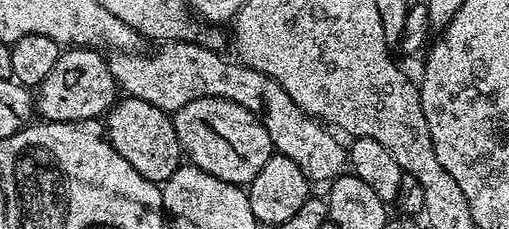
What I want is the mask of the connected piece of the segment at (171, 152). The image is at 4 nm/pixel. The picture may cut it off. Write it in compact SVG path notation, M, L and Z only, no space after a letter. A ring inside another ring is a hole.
M122 96L110 107L104 118L106 137L112 148L140 172L149 182L164 183L183 165L182 145L176 136L173 117L167 111L148 104L148 100L136 100Z

